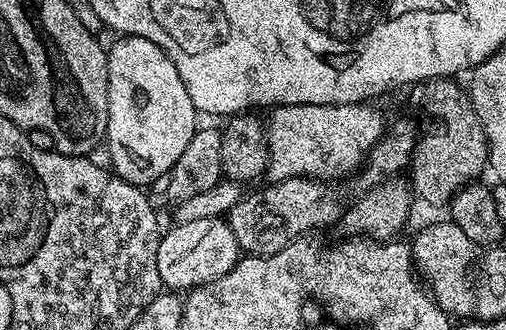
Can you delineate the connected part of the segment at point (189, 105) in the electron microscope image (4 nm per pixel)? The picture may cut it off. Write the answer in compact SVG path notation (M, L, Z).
M130 36L120 37L107 50L107 87L109 88L109 120L107 121L107 136L105 145L109 156L111 157L110 169L118 174L120 178L124 178L127 182L132 182L140 188L147 188L150 182L155 182L170 174L172 168L177 164L177 160L181 160L181 152L185 152L185 144L189 144L189 140L193 140L197 129L197 111L193 100L189 100L189 92L185 88L185 84L181 80L181 76L177 76L177 68L173 64L173 60L169 60L169 56L161 48L157 48L157 44L153 44L144 38L133 38Z

